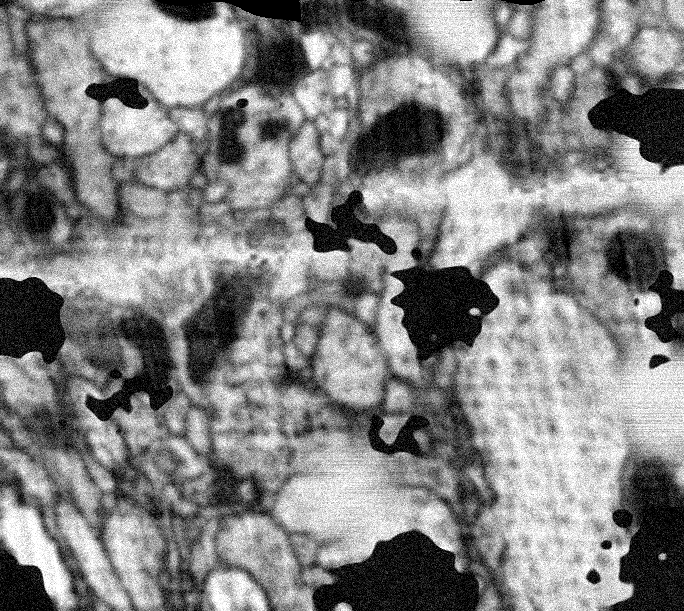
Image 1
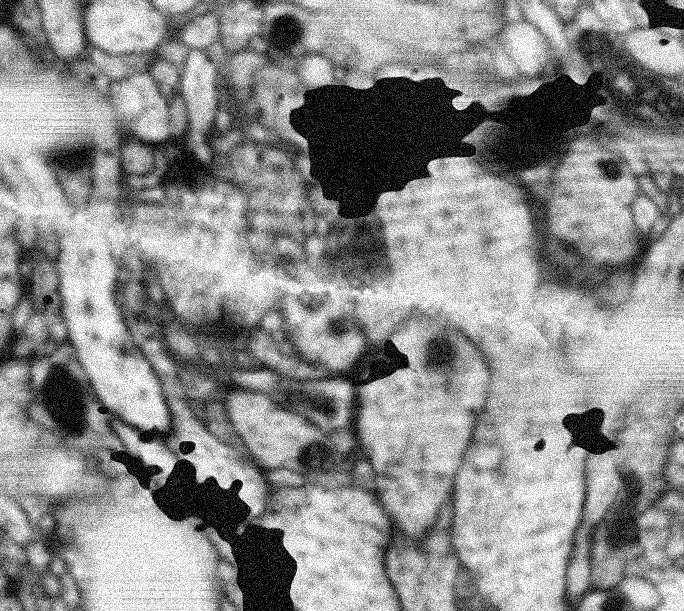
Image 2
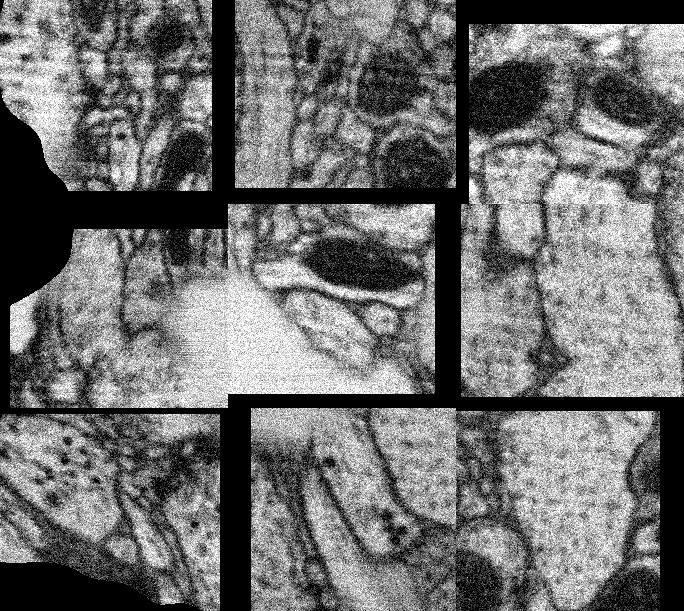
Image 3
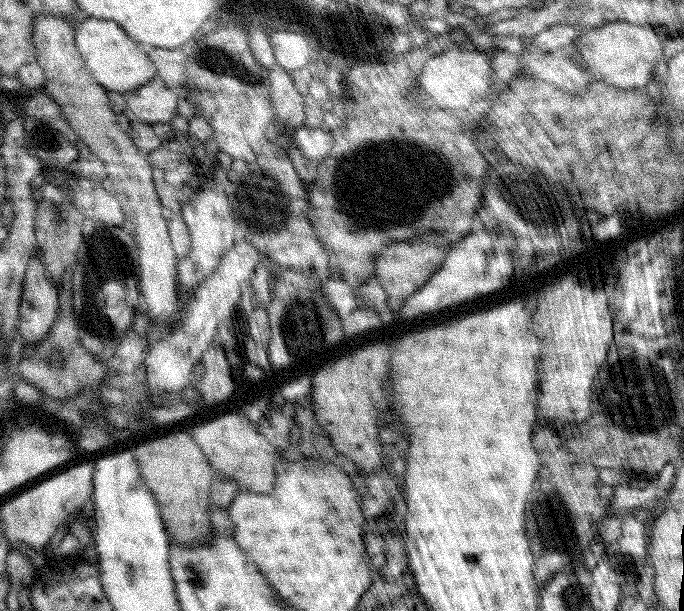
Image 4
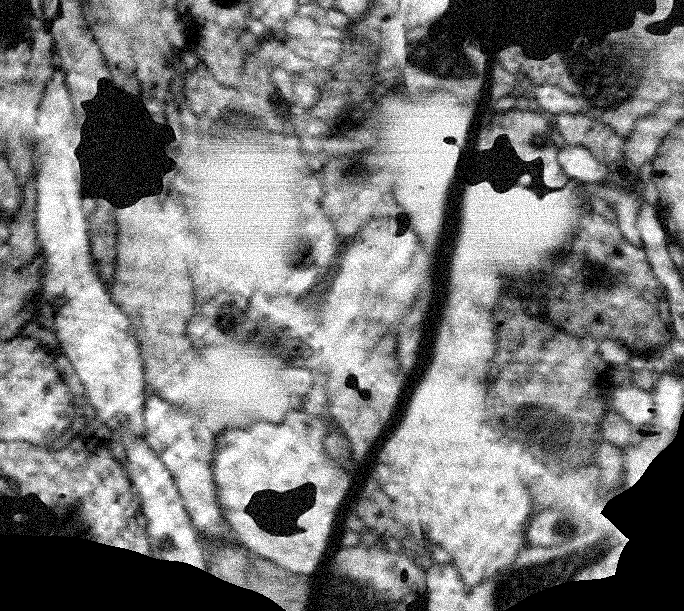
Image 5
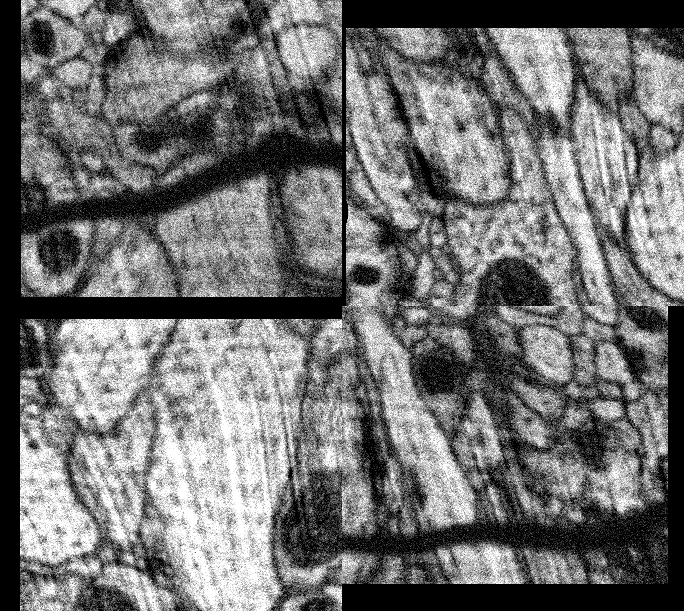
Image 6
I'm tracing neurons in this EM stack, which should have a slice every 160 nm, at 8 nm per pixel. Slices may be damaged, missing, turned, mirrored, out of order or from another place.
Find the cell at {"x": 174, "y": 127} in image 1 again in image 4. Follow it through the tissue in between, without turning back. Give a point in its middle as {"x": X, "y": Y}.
{"x": 113, "y": 60}

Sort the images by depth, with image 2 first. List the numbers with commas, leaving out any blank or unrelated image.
2, 6, 5, 3, 4, 1

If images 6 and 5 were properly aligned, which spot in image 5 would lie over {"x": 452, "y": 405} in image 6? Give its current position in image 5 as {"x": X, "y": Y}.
{"x": 30, "y": 57}

